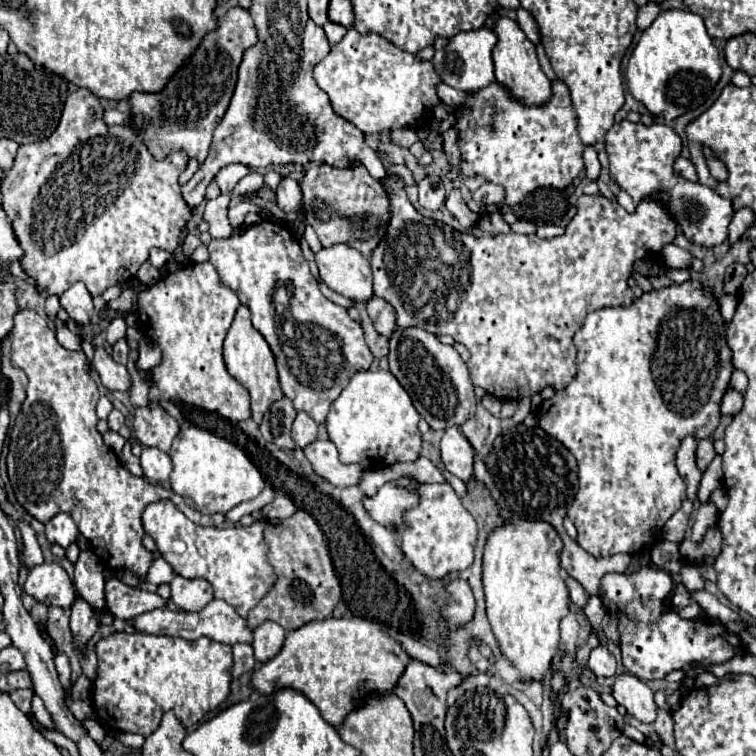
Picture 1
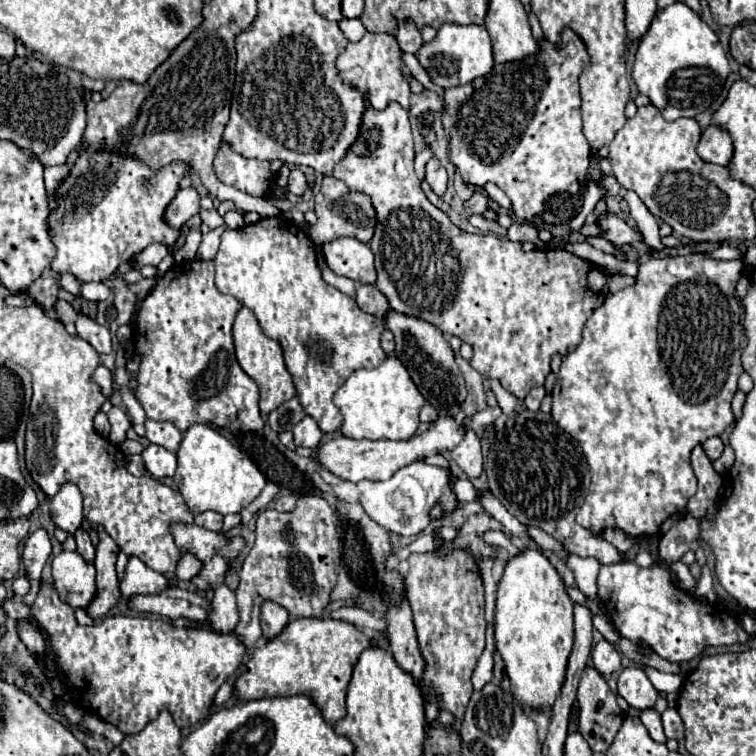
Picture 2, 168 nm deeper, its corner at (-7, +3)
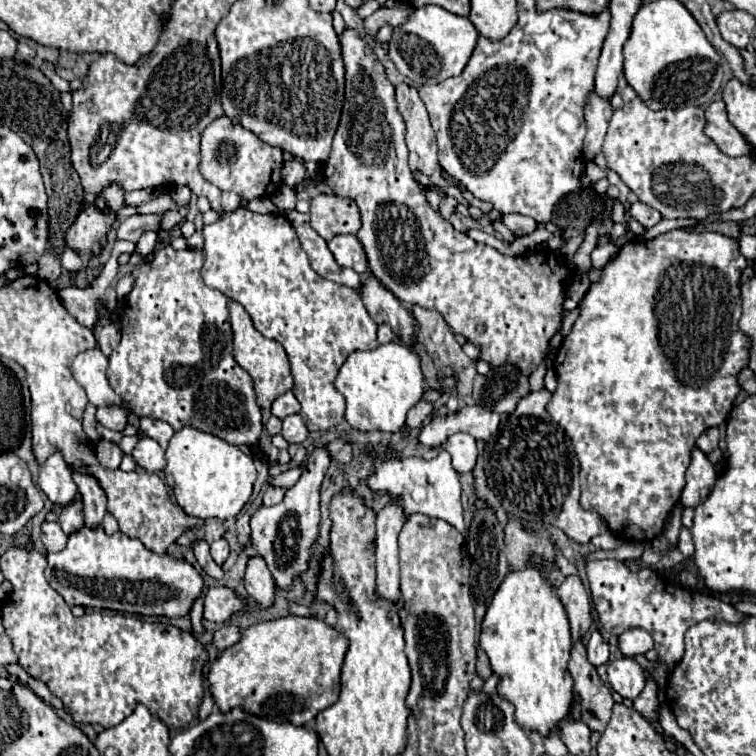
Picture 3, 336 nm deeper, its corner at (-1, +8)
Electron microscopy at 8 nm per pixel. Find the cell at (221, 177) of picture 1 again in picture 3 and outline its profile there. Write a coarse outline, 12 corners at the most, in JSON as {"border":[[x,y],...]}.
{"border":[[227,116],[201,138],[203,178],[243,200],[281,186],[279,148]]}

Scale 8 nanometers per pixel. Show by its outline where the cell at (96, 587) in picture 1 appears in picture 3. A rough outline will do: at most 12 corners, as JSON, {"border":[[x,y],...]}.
{"border":[[81,500],[65,506],[59,524],[65,534],[83,528]]}

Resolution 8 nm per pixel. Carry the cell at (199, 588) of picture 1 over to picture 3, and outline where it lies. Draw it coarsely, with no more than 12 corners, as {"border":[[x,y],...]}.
{"border":[[227,540],[211,544],[213,560],[223,566],[229,556]]}

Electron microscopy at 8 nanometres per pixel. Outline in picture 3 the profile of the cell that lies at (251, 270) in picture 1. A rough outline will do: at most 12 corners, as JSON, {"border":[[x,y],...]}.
{"border":[[281,214],[203,228],[209,288],[277,340],[309,432],[377,348],[361,296],[313,272]]}

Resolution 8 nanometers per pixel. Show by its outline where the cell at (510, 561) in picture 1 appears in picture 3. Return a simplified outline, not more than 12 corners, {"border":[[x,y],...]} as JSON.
{"border":[[535,566],[483,618],[497,694],[525,730],[569,712],[567,612]]}

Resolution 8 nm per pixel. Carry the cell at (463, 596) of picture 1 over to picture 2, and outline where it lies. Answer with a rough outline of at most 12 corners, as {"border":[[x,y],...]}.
{"border":[[411,553],[423,685],[459,733],[485,649],[473,557]]}

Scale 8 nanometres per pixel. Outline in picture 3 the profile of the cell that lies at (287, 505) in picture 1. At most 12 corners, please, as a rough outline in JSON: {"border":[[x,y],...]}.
{"border":[[269,486],[263,494],[263,506],[275,506],[285,490]]}

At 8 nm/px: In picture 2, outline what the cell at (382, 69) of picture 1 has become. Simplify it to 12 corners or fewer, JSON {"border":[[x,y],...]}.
{"border":[[393,35],[347,45],[337,69],[371,105],[409,109],[409,69]]}

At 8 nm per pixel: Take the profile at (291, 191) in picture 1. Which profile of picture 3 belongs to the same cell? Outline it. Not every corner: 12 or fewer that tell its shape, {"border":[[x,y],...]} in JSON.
{"border":[[285,162],[283,184],[295,188],[305,178],[305,166]]}

